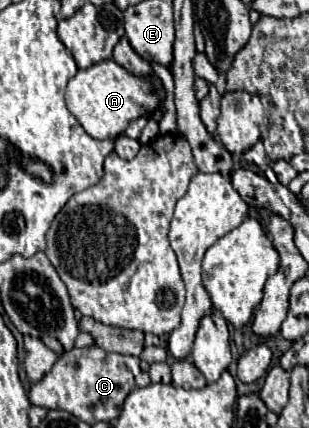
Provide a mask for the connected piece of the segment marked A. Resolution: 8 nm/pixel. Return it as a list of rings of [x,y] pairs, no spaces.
[[[107,59],[89,69],[77,71],[77,75],[71,77],[67,83],[65,101],[69,111],[87,131],[87,135],[91,135],[93,139],[113,139],[127,129],[129,121],[139,117],[151,117],[155,113],[155,109],[161,103],[159,91],[161,91],[159,77],[153,77],[151,81],[133,77],[119,63]]]

